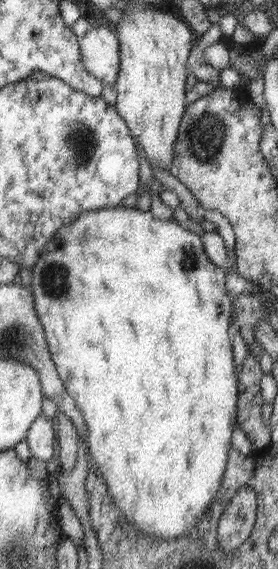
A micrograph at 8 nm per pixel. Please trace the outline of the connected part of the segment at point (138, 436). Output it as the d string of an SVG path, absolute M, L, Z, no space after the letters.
M112 207L102 210L87 211L86 214L79 215L79 218L74 222L63 226L61 230L55 234L52 241L43 250L42 257L38 263L31 268L31 290L34 291L34 307L37 309L38 317L42 321L42 326L45 328L46 341L48 343L48 350L53 356L54 363L58 366L58 374L65 381L65 387L70 392L71 396L78 404L79 410L82 411L83 419L86 421L86 427L89 429L87 434L88 451L93 460L92 463L97 465L97 471L104 480L104 483L109 489L110 495L114 497L117 502L117 507L121 509L123 516L127 521L134 524L135 528L139 528L147 535L153 535L155 539L175 539L181 535L187 535L200 522L202 518L207 515L210 506L215 497L221 490L223 484L223 477L225 476L225 469L227 467L229 449L233 448L231 445L231 433L235 431L235 422L239 413L239 367L235 366L235 343L232 341L233 333L231 327L235 327L234 322L234 301L235 295L231 295L231 287L227 287L227 267L219 267L206 254L205 245L202 243L202 237L190 230L181 227L176 220L161 220L155 218L153 214L148 211L139 210L137 207Z

